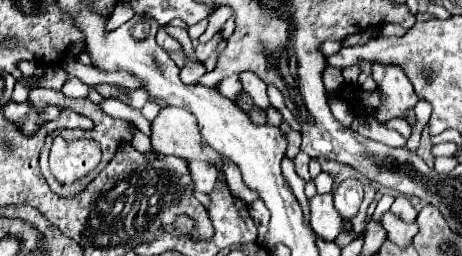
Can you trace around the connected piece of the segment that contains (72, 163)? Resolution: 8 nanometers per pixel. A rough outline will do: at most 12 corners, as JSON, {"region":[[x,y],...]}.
{"region":[[54,138],[50,170],[70,184],[100,162],[92,138]]}

